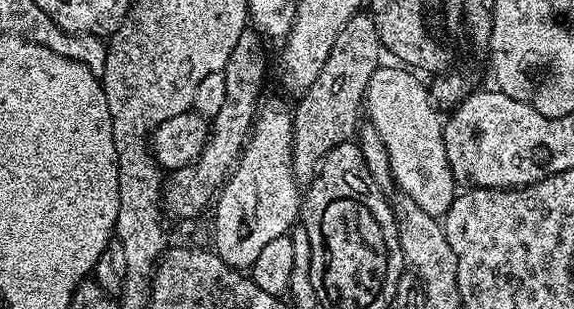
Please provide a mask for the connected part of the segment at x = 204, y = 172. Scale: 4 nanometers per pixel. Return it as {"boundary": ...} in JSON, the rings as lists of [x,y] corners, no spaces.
{"boundary":[[[246,27],[243,35],[239,35],[239,43],[235,43],[235,51],[231,51],[231,59],[227,59],[223,70],[227,79],[227,103],[223,103],[219,115],[211,118],[211,132],[205,150],[190,165],[172,170],[164,178],[163,209],[168,216],[170,213],[181,221],[189,221],[192,217],[199,216],[205,208],[208,210],[221,192],[221,186],[233,172],[253,128],[255,114],[259,109],[257,100],[261,97],[265,72],[269,69],[264,44],[266,42],[261,34],[252,27]]]}

